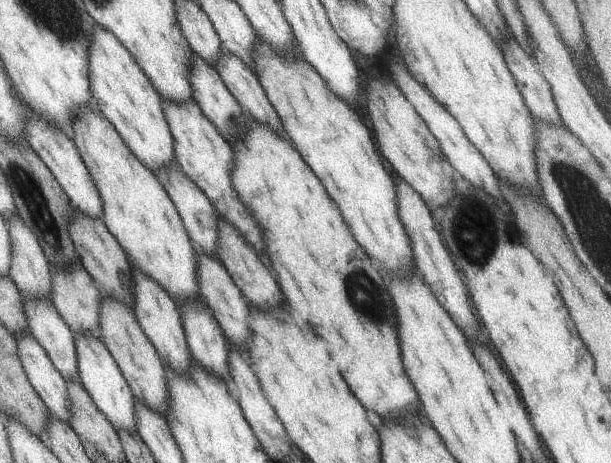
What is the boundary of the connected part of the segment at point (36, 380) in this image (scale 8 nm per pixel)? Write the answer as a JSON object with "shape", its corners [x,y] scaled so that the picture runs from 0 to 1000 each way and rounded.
{"shape":[[[36,719],[26,734],[28,762],[52,838],[82,894],[111,911],[113,864],[106,816],[49,719]]]}

